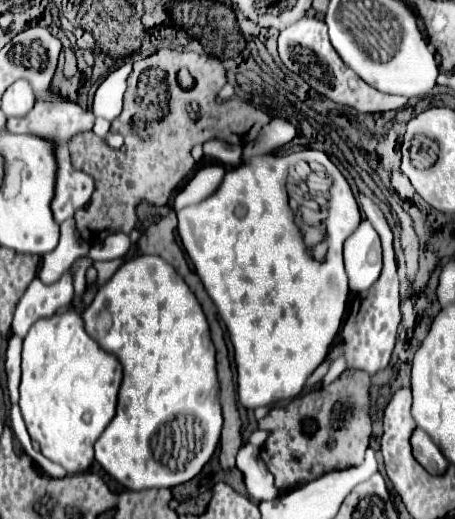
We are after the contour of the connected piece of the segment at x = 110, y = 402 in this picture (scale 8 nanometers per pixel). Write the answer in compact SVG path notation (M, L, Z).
M69 311L65 315L39 319L29 329L23 339L23 377L19 385L19 407L31 439L39 443L39 449L47 459L63 465L67 473L83 473L93 463L93 443L109 425L109 419L115 415L121 377L121 363L115 355L99 349L99 345L85 333L79 313Z

